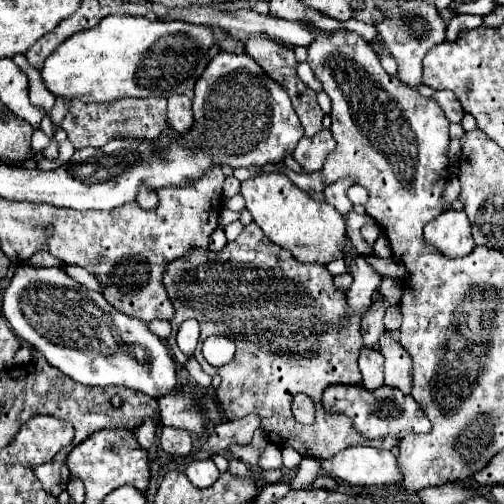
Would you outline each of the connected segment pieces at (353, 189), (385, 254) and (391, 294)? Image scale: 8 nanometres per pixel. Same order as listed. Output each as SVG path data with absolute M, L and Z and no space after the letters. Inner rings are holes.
M358 184L350 186L346 190L346 194L348 194L348 198L353 205L365 205L368 201L368 190L364 186L358 186Z
M384 233L374 242L374 252L380 258L390 258L390 243Z
M384 278L380 292L386 296L386 300L390 300L390 304L398 304L402 298L402 282L396 278Z

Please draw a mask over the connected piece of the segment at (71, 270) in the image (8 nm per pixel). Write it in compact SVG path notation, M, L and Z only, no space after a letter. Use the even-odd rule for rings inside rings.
M64 266L64 272L70 274L70 278L74 278L78 284L88 286L90 290L100 292L100 284L98 284L98 280L96 280L94 276L90 276L84 268L78 268L78 266Z

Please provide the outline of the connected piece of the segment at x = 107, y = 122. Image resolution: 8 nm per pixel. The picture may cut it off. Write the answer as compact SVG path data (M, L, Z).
M122 98L106 104L96 104L96 102L80 102L80 100L70 100L68 114L60 128L68 132L68 140L76 150L88 148L88 146L102 146L108 140L116 138L118 134L122 136L136 136L140 140L154 140L158 132L166 126L166 98Z

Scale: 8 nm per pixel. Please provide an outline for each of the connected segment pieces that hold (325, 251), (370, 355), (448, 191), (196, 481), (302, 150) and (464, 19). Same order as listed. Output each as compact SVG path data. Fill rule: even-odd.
M264 172L246 182L242 182L240 194L246 200L246 210L252 214L254 222L260 226L264 236L274 244L288 250L298 262L328 264L344 256L346 228L342 214L326 204L312 200L304 190L292 184L280 172Z
M362 348L360 360L358 360L360 372L364 376L364 388L366 390L378 390L384 384L384 356L378 350Z
M452 176L444 188L444 202L446 202L446 208L450 208L450 204L458 198L460 194L460 180L458 176Z
M208 458L208 460L192 460L186 466L186 476L196 488L208 488L218 480L220 472L216 464Z
M324 128L322 132L314 134L312 138L304 136L296 150L294 150L294 160L302 166L304 172L314 172L314 170L322 170L322 164L326 160L326 156L334 150L336 140L332 136L332 132L328 128Z
M458 14L454 16L448 26L446 26L446 40L454 40L458 32L462 30L472 30L482 24L482 16L472 16L472 14Z

